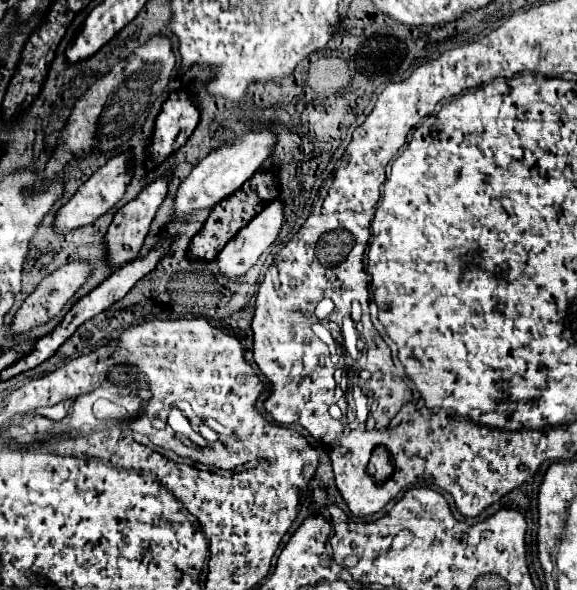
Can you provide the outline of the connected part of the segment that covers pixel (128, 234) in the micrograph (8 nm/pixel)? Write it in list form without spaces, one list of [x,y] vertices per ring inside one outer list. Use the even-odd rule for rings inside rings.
[[[171,172],[159,176],[157,180],[153,180],[149,186],[145,186],[141,190],[141,194],[137,198],[133,198],[131,202],[127,202],[123,208],[117,210],[109,230],[107,230],[107,236],[105,236],[105,242],[107,242],[107,250],[109,250],[109,262],[113,266],[121,266],[129,260],[135,260],[139,256],[139,250],[141,250],[141,244],[149,232],[149,226],[151,226],[151,220],[157,212],[157,208],[163,204],[165,196],[167,196],[167,186],[169,186],[169,180],[171,180]]]

